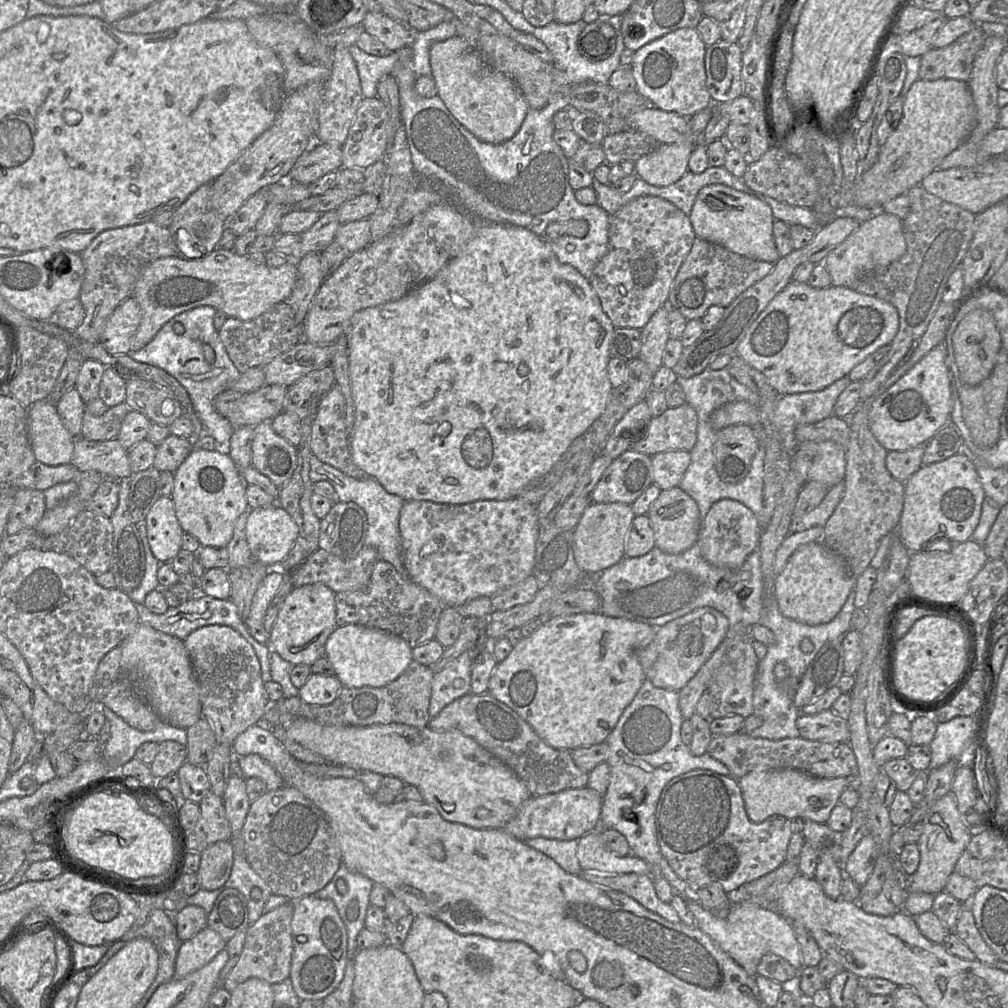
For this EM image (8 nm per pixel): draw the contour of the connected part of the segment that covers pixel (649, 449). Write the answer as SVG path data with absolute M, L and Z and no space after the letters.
M688 403L670 407L653 417L644 436L630 450L653 456L660 452L685 450L690 452L697 441L698 415Z

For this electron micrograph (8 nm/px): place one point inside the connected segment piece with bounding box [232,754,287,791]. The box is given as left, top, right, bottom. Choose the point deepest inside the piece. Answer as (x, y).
(252, 765)

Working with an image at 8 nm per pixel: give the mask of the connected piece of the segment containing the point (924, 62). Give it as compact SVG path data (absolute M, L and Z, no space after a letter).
M975 25L948 46L931 49L921 56L919 79L968 82L976 54L984 46L987 37L980 25Z

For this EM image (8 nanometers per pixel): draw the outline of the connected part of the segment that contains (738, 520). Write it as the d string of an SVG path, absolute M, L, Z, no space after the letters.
M725 498L715 502L701 520L696 543L708 563L717 567L738 569L757 550L761 533L757 517L748 507L739 501Z

